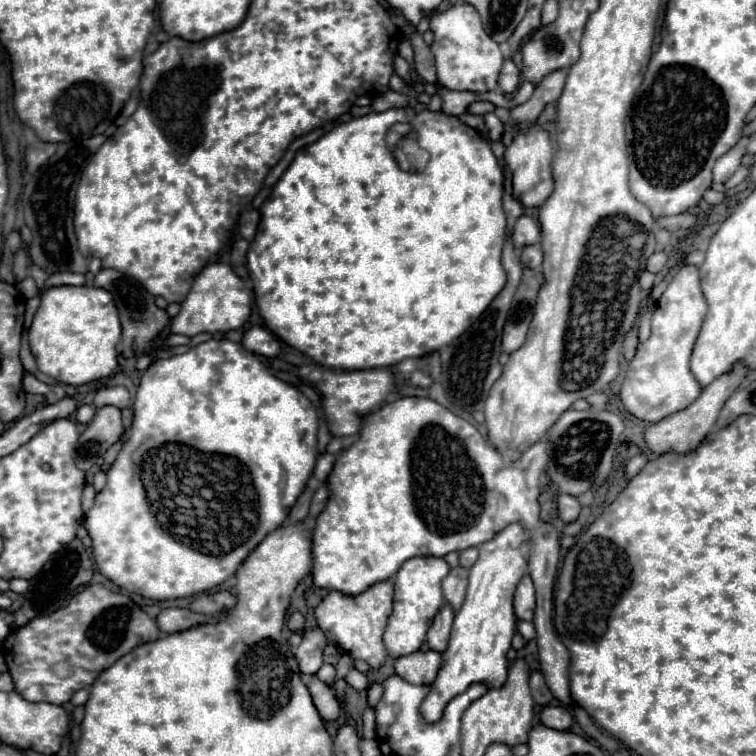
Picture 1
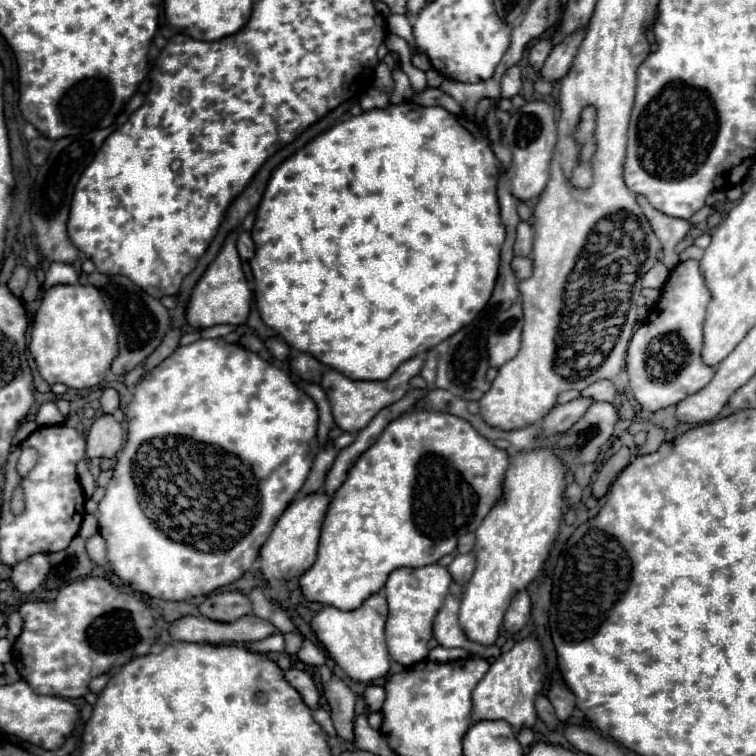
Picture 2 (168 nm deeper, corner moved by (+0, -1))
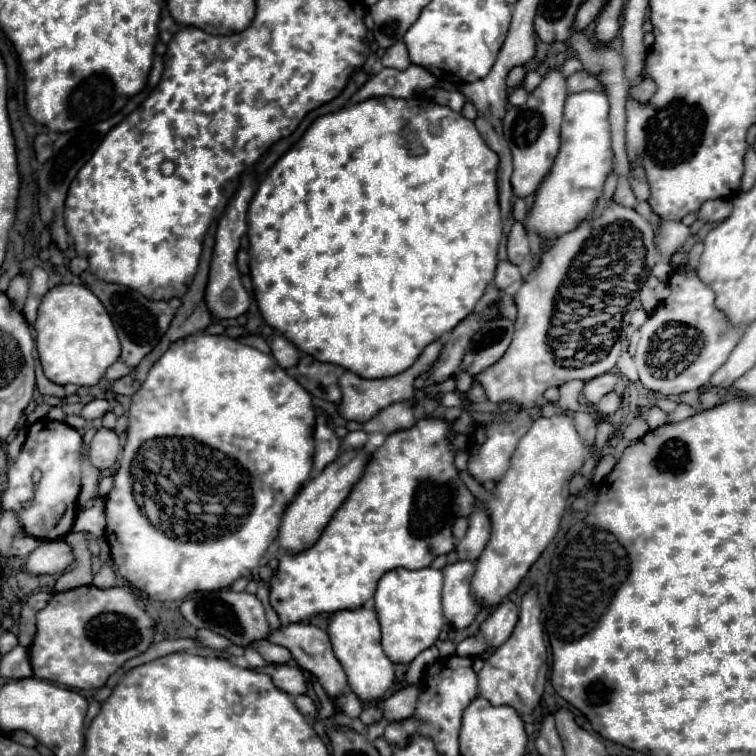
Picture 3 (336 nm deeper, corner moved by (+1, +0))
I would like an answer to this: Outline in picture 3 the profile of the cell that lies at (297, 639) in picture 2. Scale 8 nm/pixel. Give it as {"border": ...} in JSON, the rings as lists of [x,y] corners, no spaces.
{"border":[[[268,640],[260,642],[260,644],[254,644],[254,648],[262,654],[262,658],[268,662],[268,664],[288,664],[292,660],[292,654],[284,648],[284,646],[278,646],[278,644],[272,644]]]}

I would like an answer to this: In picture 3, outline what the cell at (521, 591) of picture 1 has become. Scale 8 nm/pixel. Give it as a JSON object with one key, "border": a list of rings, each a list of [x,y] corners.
{"border":[[[514,602],[498,604],[488,614],[488,618],[478,626],[478,632],[464,638],[456,646],[456,654],[458,656],[482,656],[498,648],[512,634],[512,628],[516,626],[516,616],[518,616],[518,606]]]}

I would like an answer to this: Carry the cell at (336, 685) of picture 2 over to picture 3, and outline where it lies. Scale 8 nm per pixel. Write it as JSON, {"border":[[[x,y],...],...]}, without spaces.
{"border":[[[290,624],[290,626],[282,626],[276,632],[270,632],[268,640],[288,648],[290,654],[294,656],[294,660],[300,664],[300,668],[304,668],[310,674],[318,676],[328,696],[336,698],[336,696],[340,696],[344,692],[344,688],[346,688],[346,674],[344,674],[338,658],[334,656],[334,650],[332,650],[332,644],[330,644],[330,638],[328,638],[326,630],[322,630],[318,626],[312,626],[312,624]]]}

